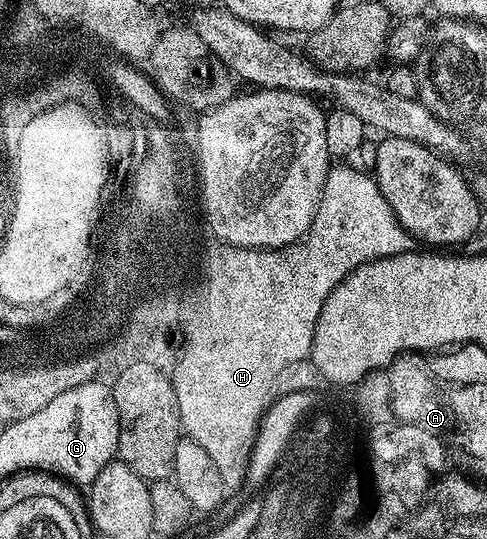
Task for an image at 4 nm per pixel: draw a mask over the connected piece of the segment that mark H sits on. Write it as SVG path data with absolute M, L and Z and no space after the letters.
M345 165L329 168L309 234L287 247L276 248L279 259L273 259L273 267L249 267L249 263L253 263L253 255L239 253L217 255L217 259L213 259L209 323L193 335L193 343L189 345L178 371L177 388L182 395L183 412L188 413L181 423L195 427L198 442L205 446L213 461L217 462L217 467L221 468L226 492L240 492L241 483L248 473L253 424L257 421L257 411L261 411L261 399L265 399L265 383L269 383L269 379L273 379L273 375L277 375L285 364L305 356L307 349L311 349L311 336L323 309L323 301L327 301L329 294L359 265L414 250L413 236L402 229L391 205L387 205L376 178L372 174L364 175L353 167L341 166Z

